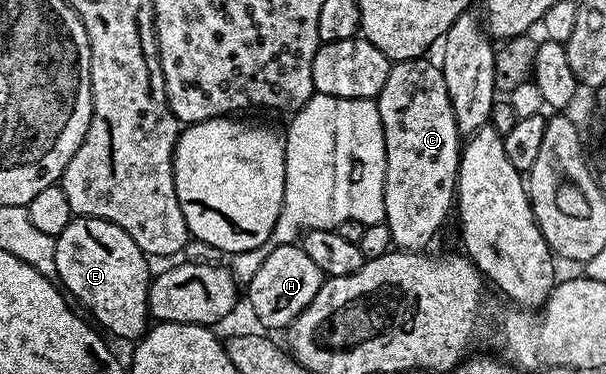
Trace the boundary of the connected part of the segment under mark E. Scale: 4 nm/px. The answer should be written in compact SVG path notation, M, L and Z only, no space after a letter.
M84 217L73 218L67 225L67 229L63 229L63 233L56 236L56 241L55 269L60 286L74 300L77 298L93 314L92 322L98 328L104 329L106 332L109 330L111 334L118 335L121 339L130 339L130 341L140 339L151 326L149 314L151 270L149 271L150 260L145 252L139 249L139 245L135 245L135 241L131 241L131 237L127 237L127 233L123 233L123 229L119 229L119 225L115 225L111 221Z

